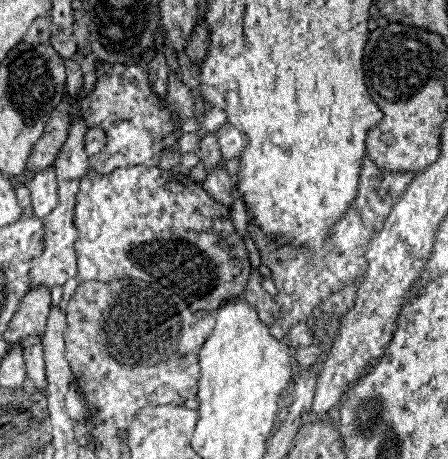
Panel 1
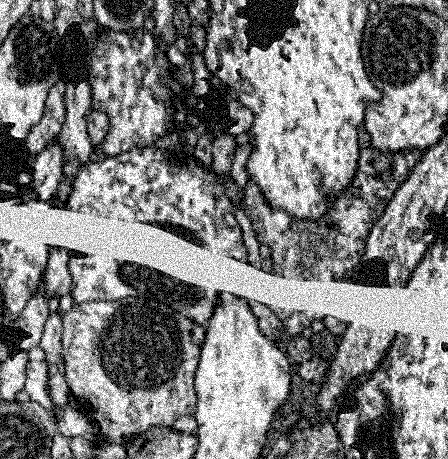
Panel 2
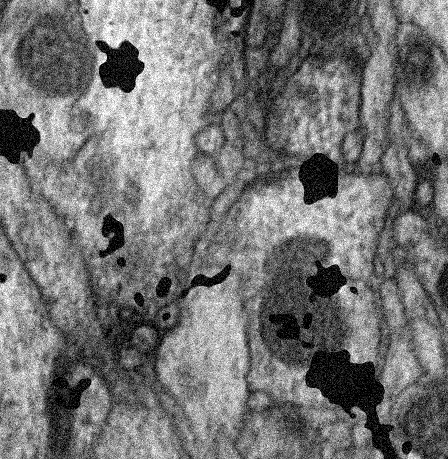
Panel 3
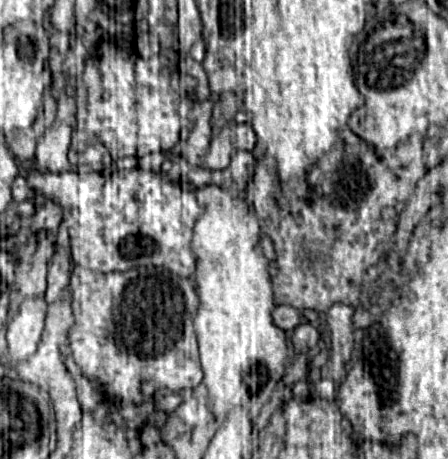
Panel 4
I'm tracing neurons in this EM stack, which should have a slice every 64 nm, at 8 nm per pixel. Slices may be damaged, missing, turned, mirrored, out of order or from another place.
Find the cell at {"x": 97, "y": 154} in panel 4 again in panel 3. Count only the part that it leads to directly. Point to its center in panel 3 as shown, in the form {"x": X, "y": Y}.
{"x": 350, "y": 146}

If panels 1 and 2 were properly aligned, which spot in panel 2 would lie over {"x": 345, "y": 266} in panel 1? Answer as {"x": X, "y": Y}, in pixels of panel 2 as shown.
{"x": 348, "y": 249}

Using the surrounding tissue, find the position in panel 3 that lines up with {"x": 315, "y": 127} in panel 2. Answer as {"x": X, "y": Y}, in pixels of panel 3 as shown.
{"x": 135, "y": 146}

